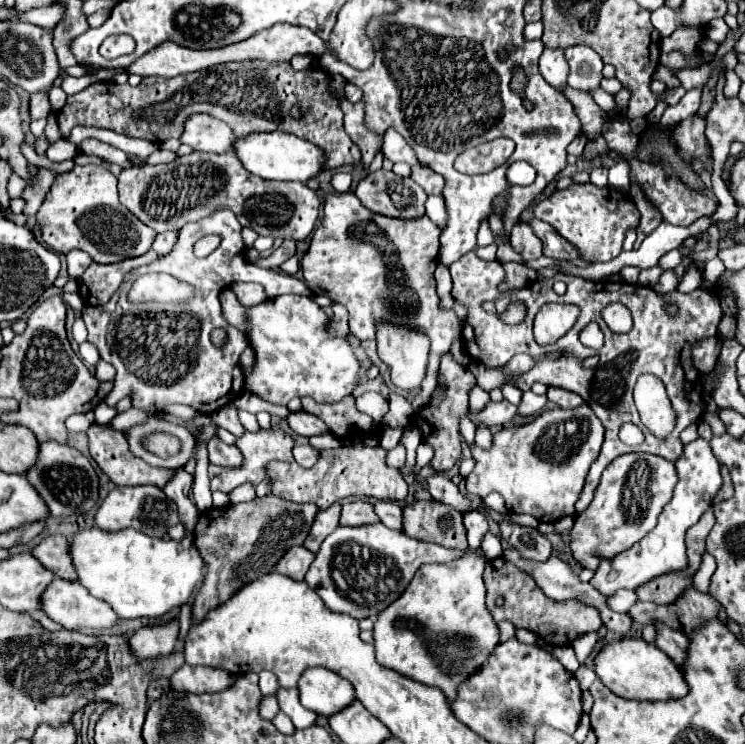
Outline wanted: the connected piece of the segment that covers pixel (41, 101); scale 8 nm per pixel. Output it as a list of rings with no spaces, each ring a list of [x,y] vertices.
[[[32,93],[30,95],[30,117],[32,119],[42,119],[52,113],[50,103],[48,103],[48,93]]]

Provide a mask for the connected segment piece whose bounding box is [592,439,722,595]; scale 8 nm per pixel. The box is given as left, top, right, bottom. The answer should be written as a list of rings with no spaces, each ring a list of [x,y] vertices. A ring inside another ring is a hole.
[[[696,439],[684,445],[682,457],[674,463],[678,471],[678,483],[674,487],[674,495],[670,503],[664,507],[662,515],[658,517],[658,525],[642,539],[642,543],[634,545],[626,553],[620,553],[614,561],[602,561],[594,573],[592,585],[602,595],[612,595],[618,589],[636,589],[638,585],[670,571],[686,569],[686,547],[684,547],[684,533],[690,525],[698,523],[700,515],[712,505],[716,491],[722,485],[720,477],[720,463],[714,457],[710,443],[704,439]]]

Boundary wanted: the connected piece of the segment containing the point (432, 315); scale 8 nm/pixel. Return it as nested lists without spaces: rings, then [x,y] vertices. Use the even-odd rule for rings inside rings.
[[[328,193],[324,195],[324,219],[312,235],[310,249],[302,257],[302,275],[308,289],[314,295],[328,295],[334,303],[342,303],[350,313],[350,333],[358,339],[374,339],[374,321],[390,321],[398,325],[418,327],[422,329],[432,345],[430,345],[430,379],[426,385],[436,383],[438,361],[440,355],[450,349],[450,345],[462,333],[462,321],[454,311],[438,309],[436,295],[436,257],[440,249],[440,227],[430,221],[428,215],[416,219],[400,219],[400,217],[382,217],[370,213],[354,193]],[[406,235],[416,235],[416,239],[404,239]]]

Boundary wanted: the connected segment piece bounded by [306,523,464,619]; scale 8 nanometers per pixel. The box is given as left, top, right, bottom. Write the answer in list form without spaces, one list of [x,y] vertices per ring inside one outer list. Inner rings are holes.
[[[382,523],[360,525],[358,529],[338,527],[322,541],[316,559],[306,573],[306,583],[332,611],[348,613],[354,619],[376,617],[404,593],[422,563],[446,563],[460,555],[464,555],[464,551],[412,539],[404,531],[388,529]]]

